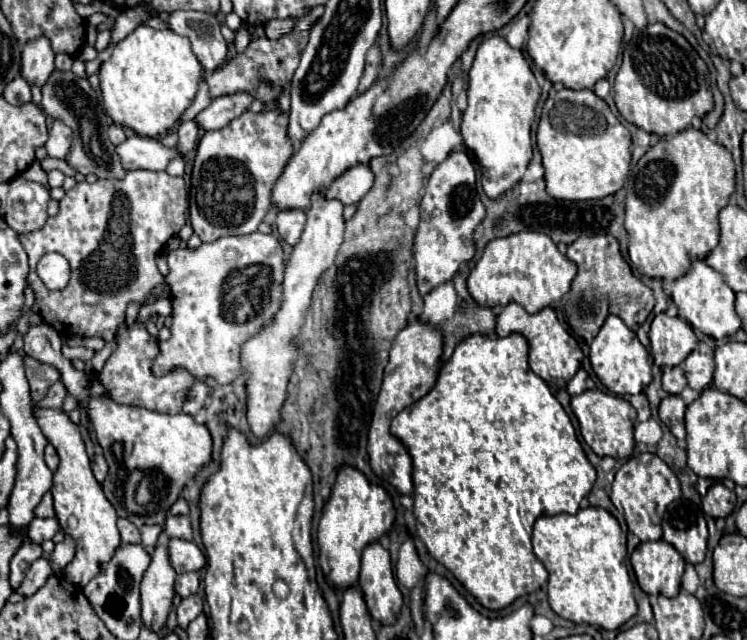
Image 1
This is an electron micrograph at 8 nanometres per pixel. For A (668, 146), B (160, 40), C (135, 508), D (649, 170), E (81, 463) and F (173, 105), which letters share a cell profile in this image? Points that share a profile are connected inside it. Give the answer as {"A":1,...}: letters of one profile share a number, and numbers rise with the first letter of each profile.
{"A":1,"B":2,"C":3,"D":1,"E":4,"F":2}

